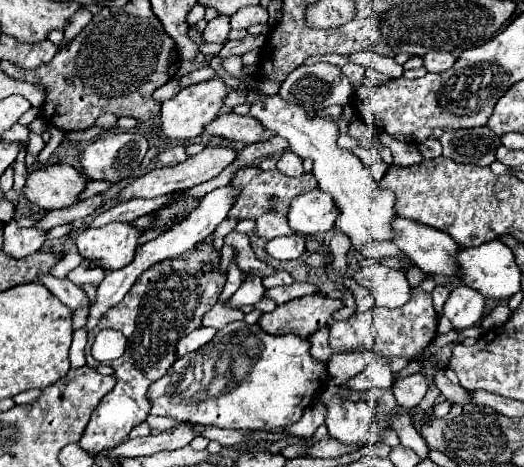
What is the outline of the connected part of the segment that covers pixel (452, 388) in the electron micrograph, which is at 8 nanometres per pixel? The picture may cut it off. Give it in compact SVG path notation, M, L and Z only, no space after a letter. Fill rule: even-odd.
M436 369L436 373L434 373L434 383L436 383L436 387L440 389L440 393L442 393L448 401L452 401L452 403L470 403L470 393L468 393L464 387L450 383L448 377L444 375L444 369Z

